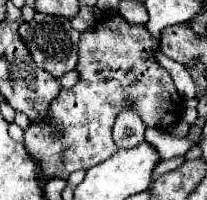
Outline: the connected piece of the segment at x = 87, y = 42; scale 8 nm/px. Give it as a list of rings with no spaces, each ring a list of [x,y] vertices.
[[[109,16],[101,20],[99,26],[95,26],[93,30],[81,34],[79,64],[77,64],[77,70],[81,72],[81,80],[73,88],[61,90],[59,98],[51,104],[49,110],[51,122],[31,124],[23,134],[23,144],[27,152],[39,162],[39,170],[43,170],[49,178],[67,180],[71,172],[89,170],[91,166],[107,160],[115,152],[115,142],[111,138],[115,116],[127,106],[133,106],[143,118],[143,122],[153,128],[167,128],[177,120],[181,120],[183,100],[175,90],[169,72],[155,62],[151,54],[155,48],[157,44],[145,26],[131,26],[121,16]]]

